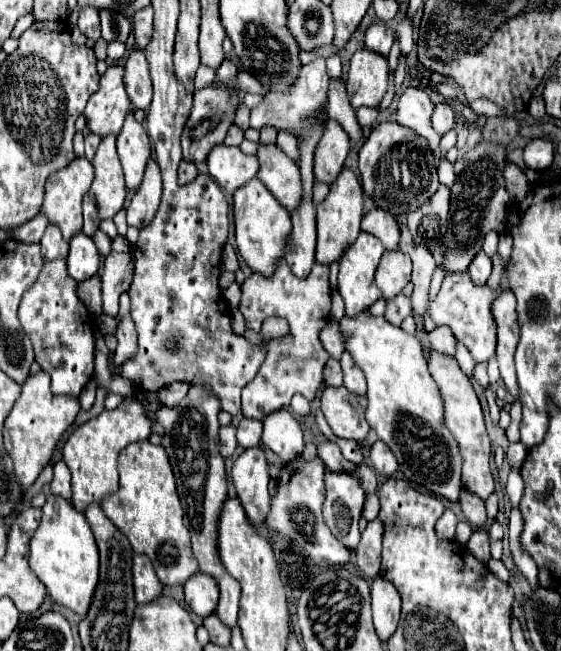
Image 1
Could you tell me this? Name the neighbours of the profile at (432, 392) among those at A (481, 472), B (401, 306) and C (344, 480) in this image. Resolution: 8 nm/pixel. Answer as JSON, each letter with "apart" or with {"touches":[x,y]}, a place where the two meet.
{"A":{"touches":[444,421]},"B":{"touches":[390,322]},"C":"apart"}

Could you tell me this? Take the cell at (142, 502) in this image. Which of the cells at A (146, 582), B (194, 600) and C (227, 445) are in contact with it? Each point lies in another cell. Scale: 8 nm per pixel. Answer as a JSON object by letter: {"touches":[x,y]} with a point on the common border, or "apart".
{"A":{"touches":[153,568]},"B":{"touches":[188,578]},"C":"apart"}

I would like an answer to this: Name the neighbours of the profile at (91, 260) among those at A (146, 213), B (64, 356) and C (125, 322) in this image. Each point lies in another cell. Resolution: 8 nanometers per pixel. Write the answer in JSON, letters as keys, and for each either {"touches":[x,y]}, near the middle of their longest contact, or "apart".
{"A":"apart","B":{"touches":[68,272]},"C":"apart"}

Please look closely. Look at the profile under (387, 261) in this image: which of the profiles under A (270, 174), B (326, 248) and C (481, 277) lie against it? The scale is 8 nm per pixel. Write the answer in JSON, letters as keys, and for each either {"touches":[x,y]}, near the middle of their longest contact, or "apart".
{"A":"apart","B":"apart","C":"apart"}

